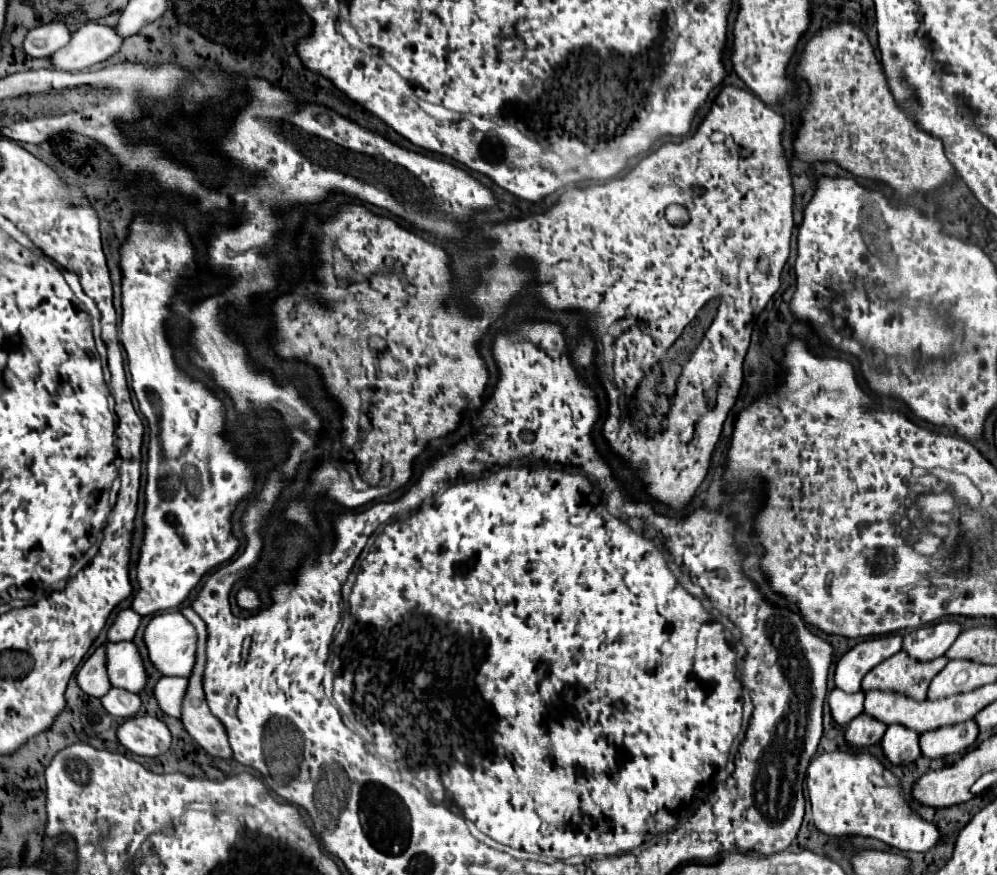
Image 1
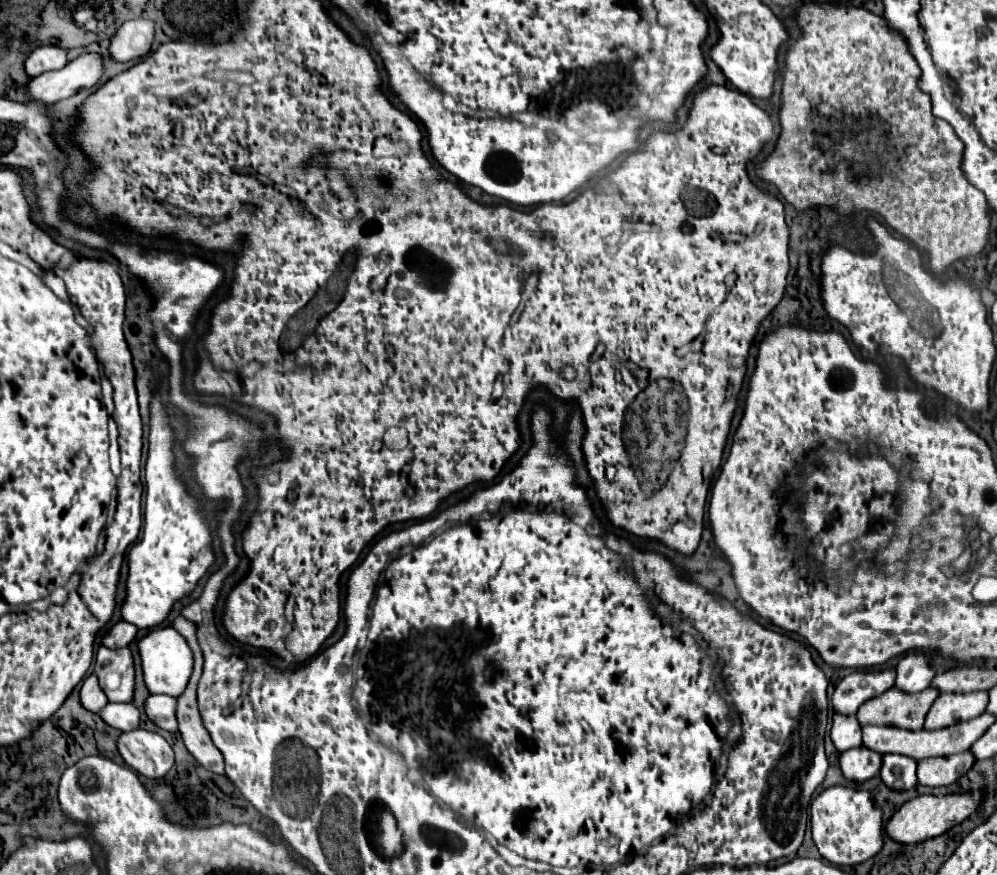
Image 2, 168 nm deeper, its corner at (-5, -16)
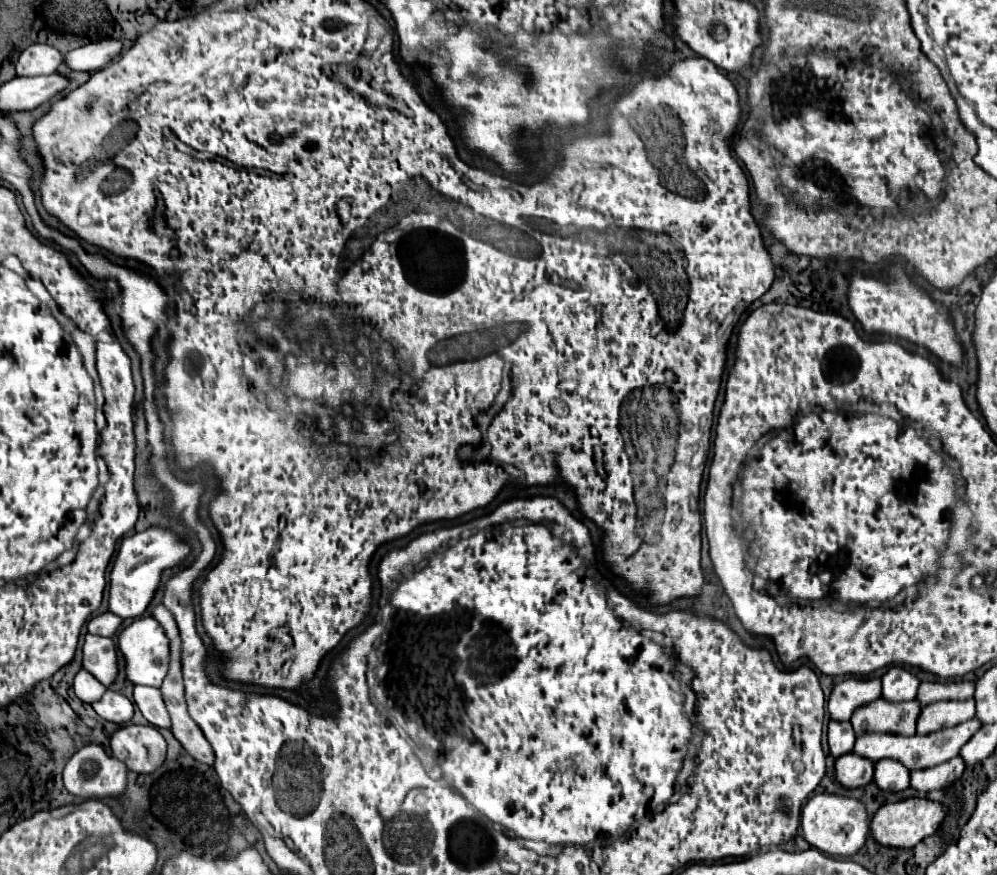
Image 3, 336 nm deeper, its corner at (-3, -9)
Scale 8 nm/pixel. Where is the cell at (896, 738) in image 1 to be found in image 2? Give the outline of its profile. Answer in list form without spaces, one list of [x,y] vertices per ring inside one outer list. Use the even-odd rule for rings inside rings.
[[[888,754],[882,758],[880,778],[890,790],[910,790],[916,786],[916,762],[908,756]]]

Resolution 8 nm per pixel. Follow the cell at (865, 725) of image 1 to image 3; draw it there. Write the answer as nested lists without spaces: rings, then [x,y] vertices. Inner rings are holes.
[[[846,753],[836,759],[836,779],[840,785],[854,789],[854,787],[864,787],[866,783],[872,781],[874,773],[874,761],[856,755],[856,753]]]

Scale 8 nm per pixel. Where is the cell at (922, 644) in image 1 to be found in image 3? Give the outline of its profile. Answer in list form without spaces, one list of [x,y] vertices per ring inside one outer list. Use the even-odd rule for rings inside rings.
[[[890,667],[888,673],[882,677],[882,697],[890,701],[910,701],[916,697],[918,691],[918,677],[902,667]]]

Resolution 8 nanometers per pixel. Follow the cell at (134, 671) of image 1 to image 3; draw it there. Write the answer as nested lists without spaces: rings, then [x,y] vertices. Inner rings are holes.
[[[86,635],[84,637],[84,659],[82,665],[86,671],[90,671],[102,685],[110,687],[118,677],[118,655],[116,645],[108,637],[98,635]]]

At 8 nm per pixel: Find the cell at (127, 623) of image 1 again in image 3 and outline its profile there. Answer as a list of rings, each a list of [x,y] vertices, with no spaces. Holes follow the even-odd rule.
[[[102,613],[88,621],[88,633],[102,635],[102,637],[114,637],[114,633],[120,629],[120,625],[122,625],[122,617],[114,615],[114,613]]]

